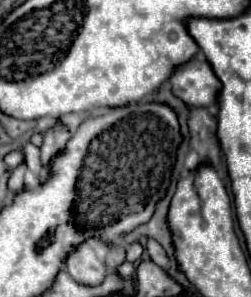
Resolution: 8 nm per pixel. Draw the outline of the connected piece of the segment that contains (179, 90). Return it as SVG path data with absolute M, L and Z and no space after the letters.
M204 58L180 64L168 78L174 96L188 106L208 106L216 100L220 82Z

